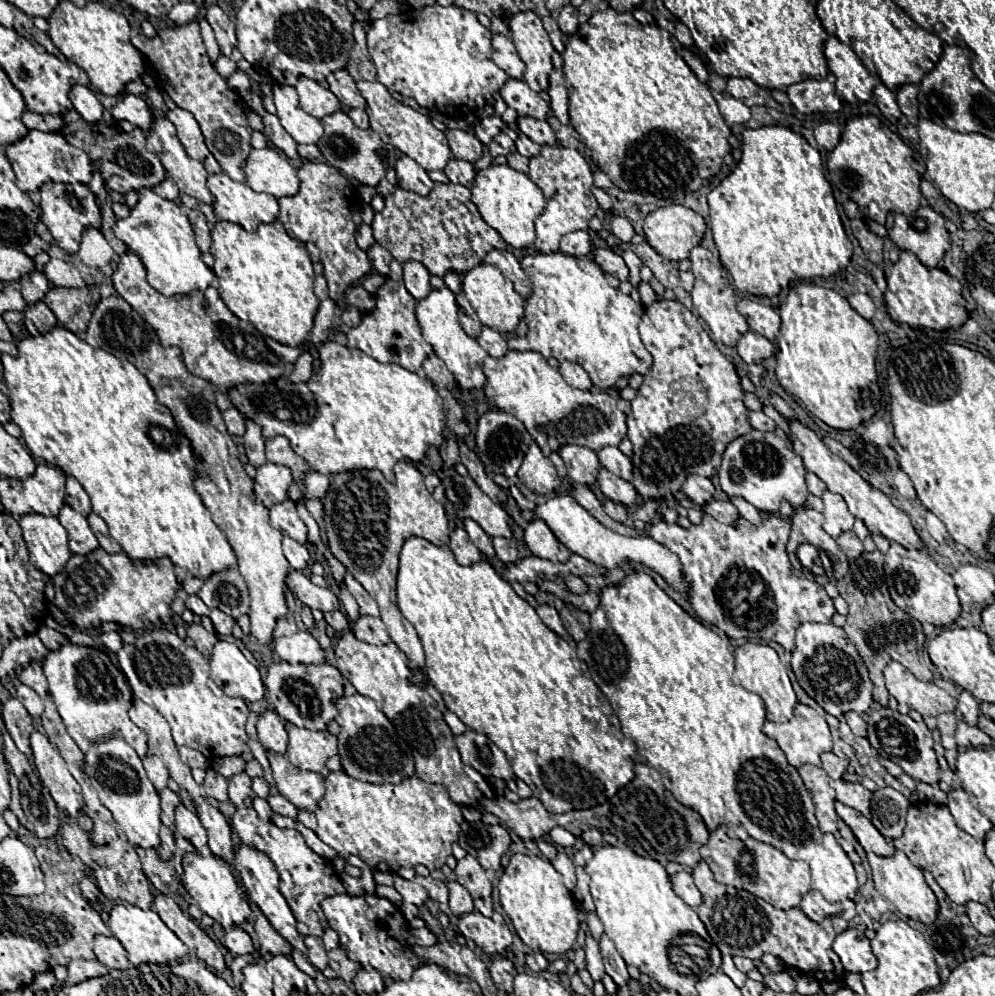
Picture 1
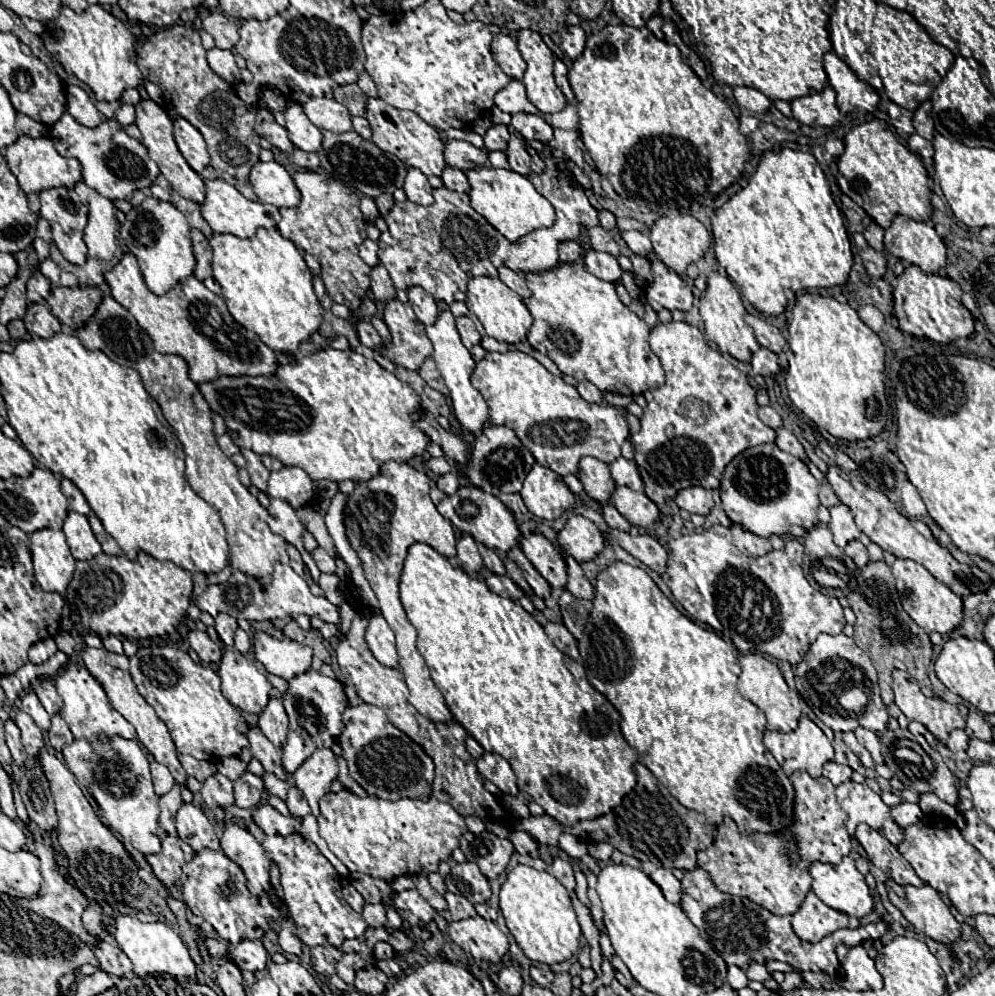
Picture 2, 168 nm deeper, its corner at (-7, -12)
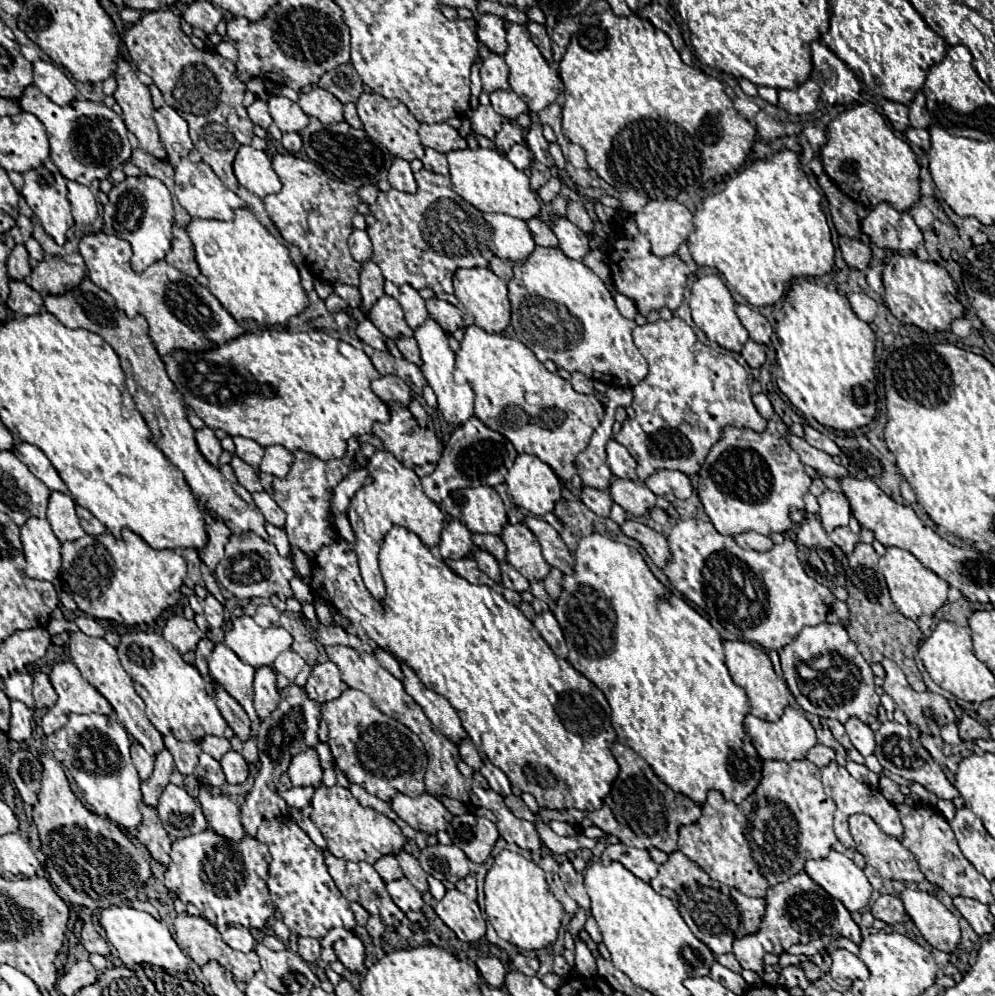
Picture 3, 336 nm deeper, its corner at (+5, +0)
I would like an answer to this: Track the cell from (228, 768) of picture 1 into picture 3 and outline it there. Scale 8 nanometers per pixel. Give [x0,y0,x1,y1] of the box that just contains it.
[201,736,231,760]

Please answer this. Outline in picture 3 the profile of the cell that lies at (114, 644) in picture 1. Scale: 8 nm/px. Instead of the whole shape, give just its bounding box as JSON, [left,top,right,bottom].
[75,616,105,638]

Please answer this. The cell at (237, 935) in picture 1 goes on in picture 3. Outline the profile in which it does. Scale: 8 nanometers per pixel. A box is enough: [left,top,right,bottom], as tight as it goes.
[223,926,255,952]

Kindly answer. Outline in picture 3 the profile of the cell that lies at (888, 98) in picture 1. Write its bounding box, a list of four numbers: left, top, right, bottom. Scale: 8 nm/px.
[883,100,909,132]

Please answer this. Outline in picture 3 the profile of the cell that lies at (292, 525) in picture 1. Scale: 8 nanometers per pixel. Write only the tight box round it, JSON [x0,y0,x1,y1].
[253,492,285,528]

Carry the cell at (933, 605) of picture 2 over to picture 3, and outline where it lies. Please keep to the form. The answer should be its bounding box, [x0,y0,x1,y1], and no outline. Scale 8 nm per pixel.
[879,548,949,622]

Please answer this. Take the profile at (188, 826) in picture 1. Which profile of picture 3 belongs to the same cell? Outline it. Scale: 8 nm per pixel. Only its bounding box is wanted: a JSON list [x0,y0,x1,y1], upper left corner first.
[157,784,207,838]

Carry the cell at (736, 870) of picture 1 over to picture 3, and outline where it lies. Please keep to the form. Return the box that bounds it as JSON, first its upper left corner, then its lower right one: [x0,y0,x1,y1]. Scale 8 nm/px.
[679,760,837,898]

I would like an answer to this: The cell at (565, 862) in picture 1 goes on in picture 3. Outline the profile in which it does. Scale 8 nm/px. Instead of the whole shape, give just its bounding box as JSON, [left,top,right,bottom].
[575,940,597,976]

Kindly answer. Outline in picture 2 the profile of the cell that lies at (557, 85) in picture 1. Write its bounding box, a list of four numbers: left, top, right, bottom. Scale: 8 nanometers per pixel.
[555,58,575,102]

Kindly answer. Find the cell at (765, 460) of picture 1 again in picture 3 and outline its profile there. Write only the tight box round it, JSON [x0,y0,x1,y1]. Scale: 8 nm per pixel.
[699,422,811,536]

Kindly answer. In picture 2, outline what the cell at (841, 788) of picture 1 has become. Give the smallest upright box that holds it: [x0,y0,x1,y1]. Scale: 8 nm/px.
[837,780,903,846]

